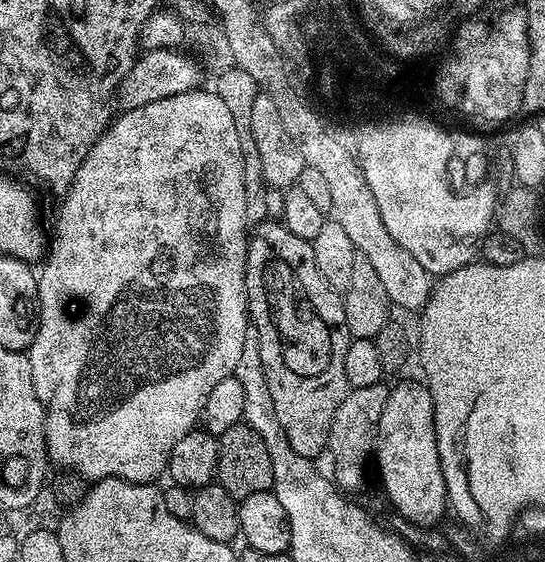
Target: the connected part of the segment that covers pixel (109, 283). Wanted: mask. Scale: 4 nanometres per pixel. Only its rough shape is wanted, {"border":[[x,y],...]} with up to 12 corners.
{"border":[[204,89],[62,196],[47,457],[154,484],[234,375],[245,180]]}

